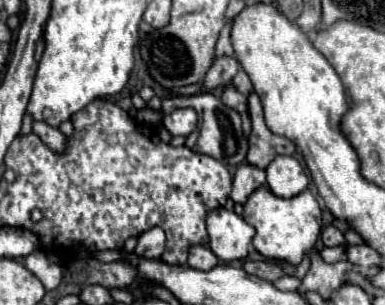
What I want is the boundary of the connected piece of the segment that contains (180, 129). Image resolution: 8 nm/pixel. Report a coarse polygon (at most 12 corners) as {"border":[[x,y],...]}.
{"border":[[176,109],[162,119],[172,137],[196,129],[194,109]]}

